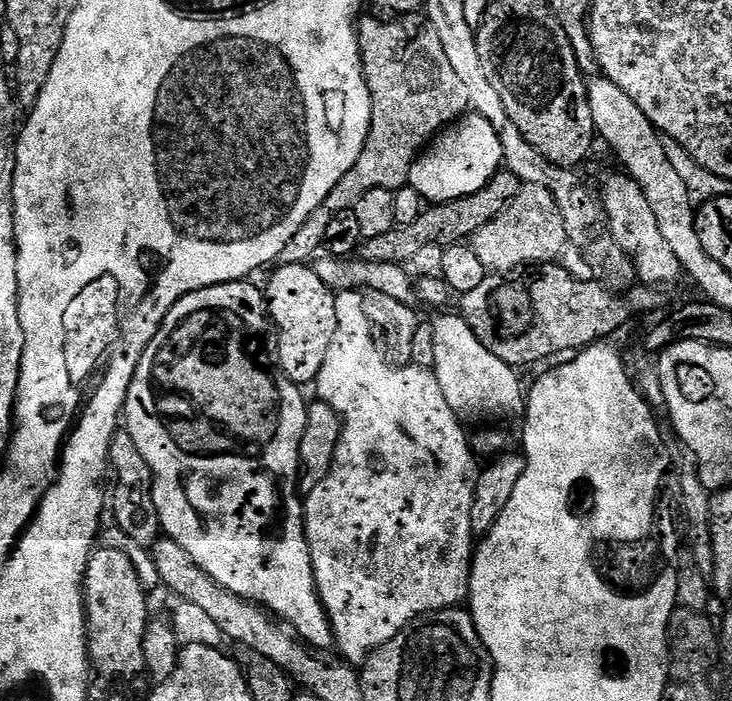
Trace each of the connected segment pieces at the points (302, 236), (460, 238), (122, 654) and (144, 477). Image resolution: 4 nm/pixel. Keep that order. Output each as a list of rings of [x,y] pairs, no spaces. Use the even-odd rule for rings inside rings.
[[[427,15],[376,19],[380,20],[361,19],[358,24],[360,57],[364,60],[364,77],[372,99],[372,122],[364,149],[358,162],[354,162],[354,166],[341,178],[338,186],[334,186],[334,190],[330,190],[330,194],[326,194],[326,198],[316,207],[314,214],[310,214],[310,218],[302,222],[292,243],[286,246],[286,250],[282,250],[280,264],[308,264],[324,248],[326,229],[330,222],[334,222],[338,214],[353,211],[356,204],[362,202],[366,190],[385,188],[395,192],[397,188],[405,187],[417,156],[428,147],[433,137],[469,111],[472,99],[466,90],[466,82],[462,82],[454,66],[450,66],[450,58],[446,58],[446,50],[442,50],[442,38],[438,38],[438,30],[434,30]]]
[[[495,172],[490,182],[482,186],[482,190],[447,204],[432,204],[425,207],[420,216],[414,218],[414,222],[392,228],[390,234],[363,241],[358,249],[359,259],[367,263],[394,263],[404,266],[408,264],[407,260],[414,259],[427,248],[438,247],[437,249],[443,250],[455,244],[463,244],[478,230],[482,230],[486,222],[494,222],[494,218],[498,218],[498,214],[502,214],[502,210],[506,210],[506,206],[514,202],[521,183],[513,172]]]
[[[97,547],[84,575],[84,611],[88,614],[88,655],[93,669],[104,676],[124,680],[145,671],[143,635],[150,613],[148,596],[136,564],[120,548]]]
[[[127,430],[117,431],[112,438],[112,445],[108,451],[111,471],[116,472],[116,489],[110,492],[110,516],[116,519],[120,532],[128,540],[133,540],[138,547],[144,550],[151,549],[157,540],[161,539],[162,529],[158,510],[154,506],[154,494],[152,493],[152,471],[142,458],[134,438],[130,438]]]

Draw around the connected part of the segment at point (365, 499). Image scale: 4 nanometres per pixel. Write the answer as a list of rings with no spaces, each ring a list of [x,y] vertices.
[[[337,291],[336,292],[336,333],[330,342],[330,350],[326,350],[326,362],[322,362],[322,370],[317,374],[314,381],[315,394],[321,401],[335,402],[334,407],[342,421],[340,429],[340,444],[337,446],[335,460],[332,463],[332,468],[328,472],[328,476],[322,478],[322,482],[318,482],[312,492],[307,493],[306,499],[303,501],[304,506],[304,533],[308,535],[308,545],[312,551],[312,569],[314,570],[314,578],[316,579],[316,589],[320,595],[320,601],[324,604],[324,609],[328,612],[328,621],[332,623],[332,634],[334,637],[335,647],[340,647],[339,655],[343,657],[347,663],[353,666],[363,665],[364,661],[368,659],[375,648],[382,647],[386,642],[390,642],[390,638],[394,638],[411,620],[418,620],[421,616],[425,616],[427,612],[441,612],[443,608],[455,608],[463,605],[469,599],[468,583],[472,577],[472,557],[474,555],[474,533],[470,526],[470,510],[472,503],[476,500],[476,481],[478,479],[478,463],[477,457],[472,451],[472,446],[469,437],[464,437],[465,425],[456,416],[453,409],[447,405],[443,397],[442,388],[439,385],[436,373],[427,368],[418,368],[415,366],[397,366],[388,363],[384,359],[384,353],[378,347],[377,341],[374,339],[372,331],[372,323],[366,318],[366,310],[364,309],[364,298],[359,291]]]

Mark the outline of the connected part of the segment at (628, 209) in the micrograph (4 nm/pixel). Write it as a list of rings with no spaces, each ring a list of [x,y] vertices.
[[[623,171],[616,173],[604,184],[602,191],[604,209],[608,215],[608,225],[622,250],[632,259],[632,265],[636,268],[636,279],[644,286],[665,286],[672,284],[679,276],[682,269],[678,258],[674,256],[674,250],[670,250],[669,243],[662,236],[662,230],[658,228],[658,218],[654,218],[654,210],[650,210],[650,202],[646,202],[646,194],[634,182],[631,176]]]

